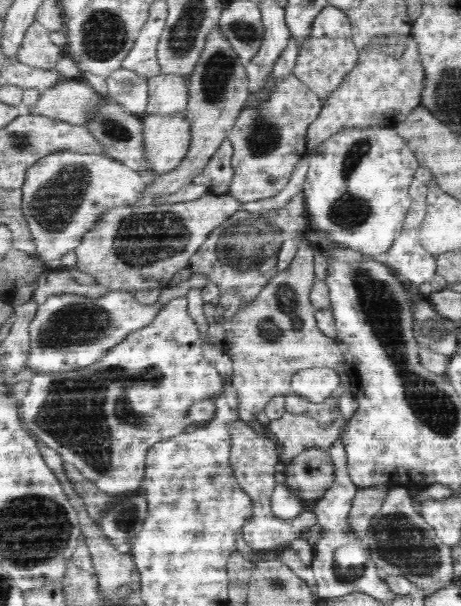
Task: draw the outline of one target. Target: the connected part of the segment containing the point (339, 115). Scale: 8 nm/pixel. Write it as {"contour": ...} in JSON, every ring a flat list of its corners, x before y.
{"contour":[[412,35,409,36,404,43,401,59,397,59,390,48,391,45,381,47,373,44,359,52,353,71,326,98,322,111,308,127,306,153,315,153,327,139,347,128,393,128,421,106,419,103,424,93,426,74,419,58,419,44]]}

